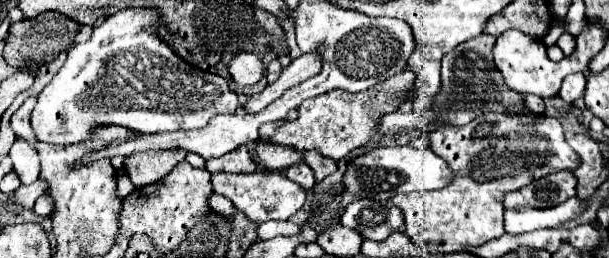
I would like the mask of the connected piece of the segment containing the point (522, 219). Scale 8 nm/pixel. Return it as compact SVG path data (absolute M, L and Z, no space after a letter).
M569 198L567 202L547 208L547 210L535 210L535 208L517 208L517 210L505 210L505 232L509 234L521 234L529 230L539 228L553 228L585 210L585 200Z

